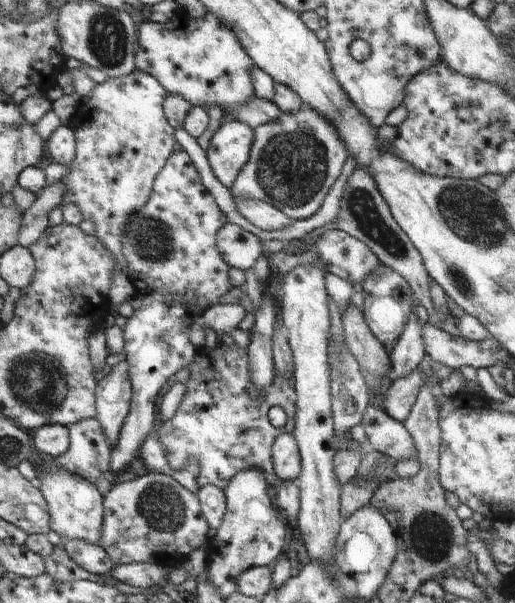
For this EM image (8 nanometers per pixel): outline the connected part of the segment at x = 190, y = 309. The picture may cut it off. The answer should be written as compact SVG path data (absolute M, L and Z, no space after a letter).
M177 150L169 156L165 166L157 170L157 178L153 178L153 192L143 202L141 208L135 208L129 216L129 222L125 224L123 232L123 252L127 262L127 276L133 286L131 302L137 302L137 310L133 306L133 314L125 318L123 326L123 360L127 360L127 374L133 388L131 396L131 410L129 418L121 430L119 446L113 452L113 472L131 470L135 464L135 452L139 442L149 434L153 428L153 416L155 416L155 396L167 384L169 376L175 376L177 370L187 368L193 360L193 346L189 344L189 338L185 336L187 324L193 320L193 316L201 318L205 310L221 304L223 296L233 288L229 280L231 266L221 258L217 250L217 232L229 224L227 216L217 208L215 200L207 192L207 188L201 184L199 174L189 162L189 156L183 150Z

